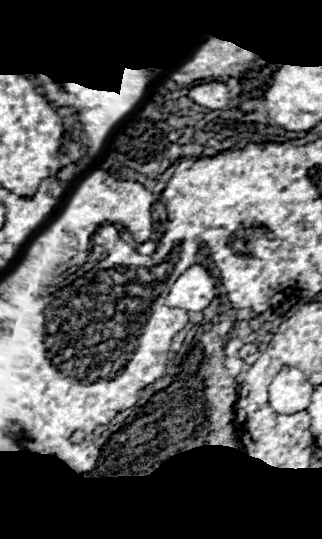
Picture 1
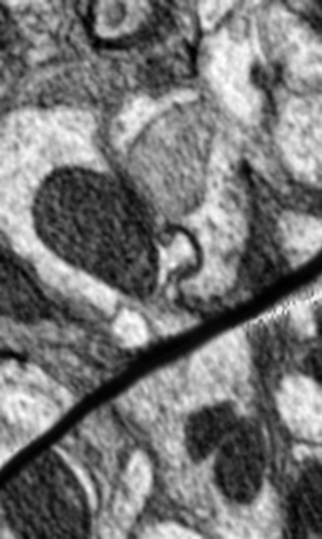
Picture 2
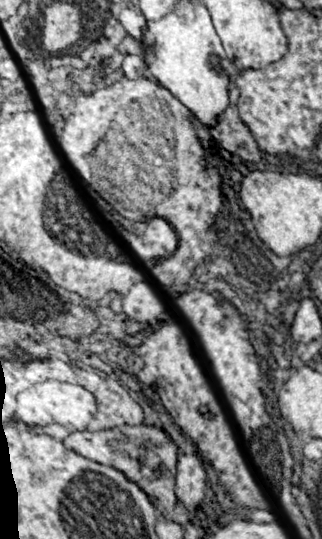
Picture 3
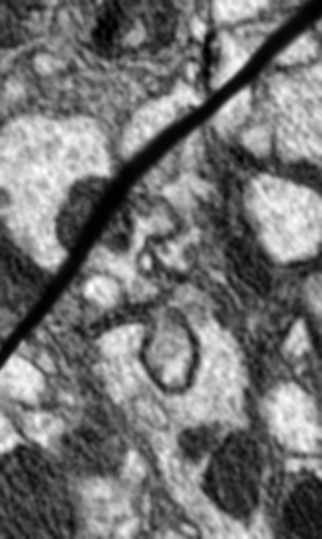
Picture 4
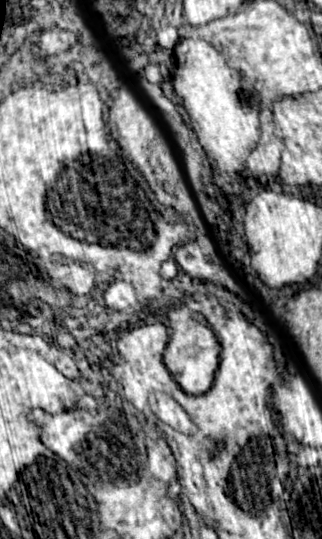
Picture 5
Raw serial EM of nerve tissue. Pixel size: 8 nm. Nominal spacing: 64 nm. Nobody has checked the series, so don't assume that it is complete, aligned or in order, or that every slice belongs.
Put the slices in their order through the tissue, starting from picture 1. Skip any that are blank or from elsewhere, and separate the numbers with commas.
1, 2, 3, 4, 5

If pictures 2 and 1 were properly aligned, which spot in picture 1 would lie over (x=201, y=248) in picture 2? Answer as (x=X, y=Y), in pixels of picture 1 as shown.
(x=107, y=217)

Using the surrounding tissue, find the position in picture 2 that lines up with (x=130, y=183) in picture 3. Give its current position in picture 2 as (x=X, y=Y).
(x=160, y=188)

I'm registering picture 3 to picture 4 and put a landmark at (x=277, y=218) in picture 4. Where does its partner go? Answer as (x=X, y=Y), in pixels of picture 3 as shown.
(x=270, y=212)

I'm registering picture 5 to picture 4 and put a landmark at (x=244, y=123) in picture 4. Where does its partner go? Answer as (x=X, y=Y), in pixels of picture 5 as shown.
(x=248, y=146)

